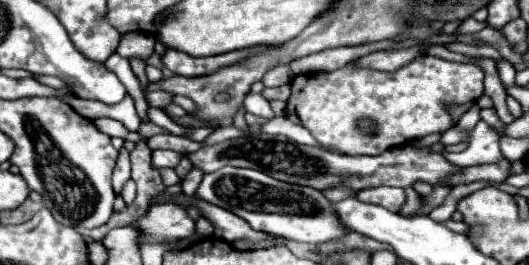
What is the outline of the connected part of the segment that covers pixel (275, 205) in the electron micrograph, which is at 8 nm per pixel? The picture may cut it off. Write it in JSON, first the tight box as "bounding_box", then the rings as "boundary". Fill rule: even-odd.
{"bounding_box":[195,166,347,244],"boundary":[[[223,166],[203,176],[195,196],[233,212],[235,216],[249,222],[249,226],[257,232],[267,232],[285,240],[321,244],[333,238],[341,238],[347,232],[345,226],[341,226],[341,222],[333,218],[333,210],[329,210],[329,200],[319,190],[287,184],[259,170]]]}

